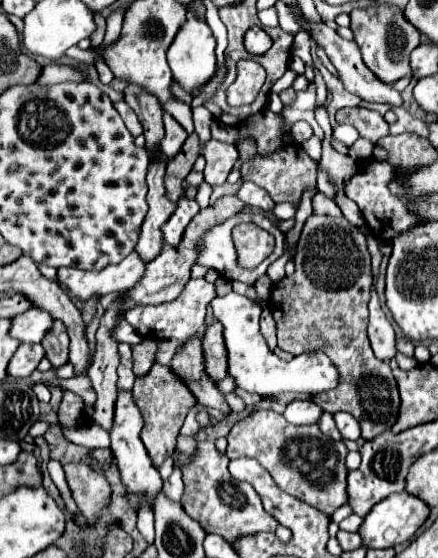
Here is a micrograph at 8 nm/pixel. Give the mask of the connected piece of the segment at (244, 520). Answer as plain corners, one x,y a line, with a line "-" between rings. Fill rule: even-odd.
199,442
197,454
181,466
185,492
181,496
183,510
201,524
201,528
209,534
219,534
227,542
233,542
241,534
257,534
257,532
275,532
279,522
261,506
259,494
247,482
239,482
231,478
227,470
229,458
221,454
213,442

